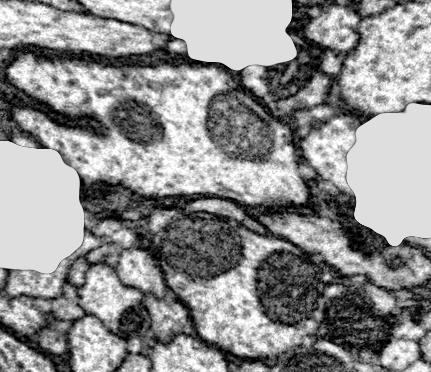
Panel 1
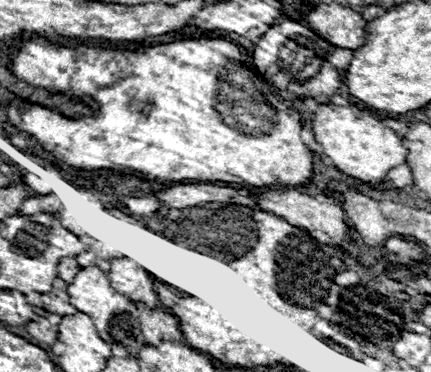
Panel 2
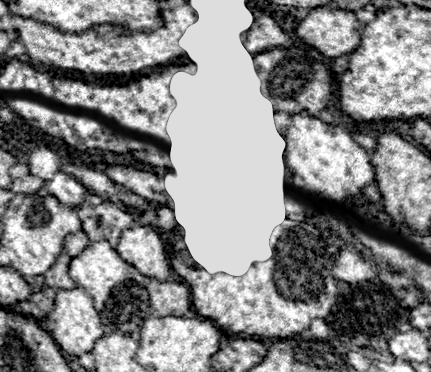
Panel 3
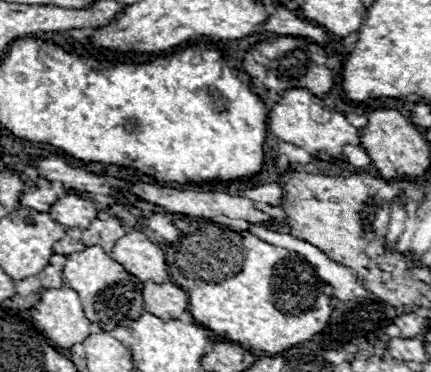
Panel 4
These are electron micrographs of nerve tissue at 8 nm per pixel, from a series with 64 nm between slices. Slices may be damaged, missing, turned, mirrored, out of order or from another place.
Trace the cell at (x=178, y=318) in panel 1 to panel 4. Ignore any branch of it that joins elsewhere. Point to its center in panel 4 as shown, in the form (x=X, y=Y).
(x=167, y=300)

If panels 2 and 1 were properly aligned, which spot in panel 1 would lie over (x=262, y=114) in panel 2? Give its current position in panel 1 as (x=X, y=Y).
(x=250, y=131)

